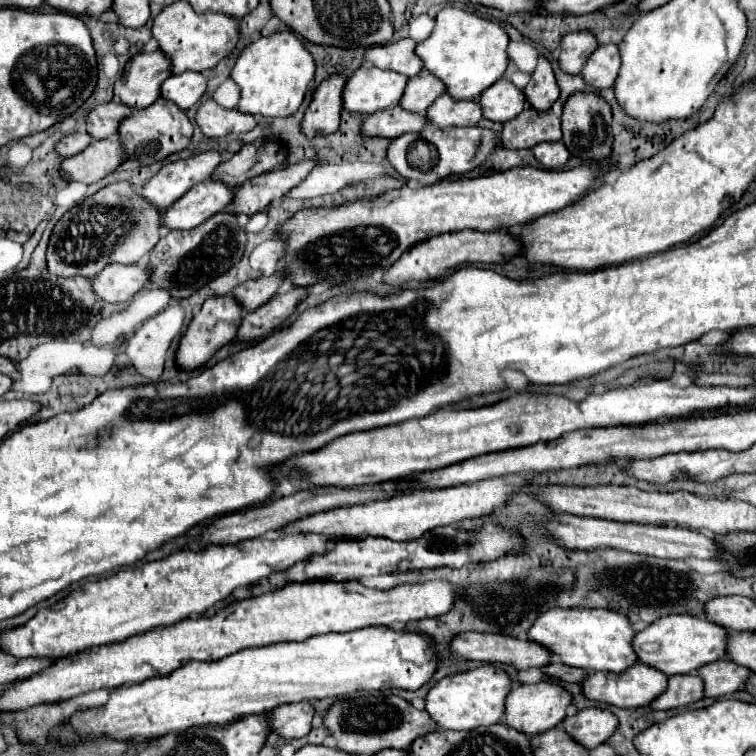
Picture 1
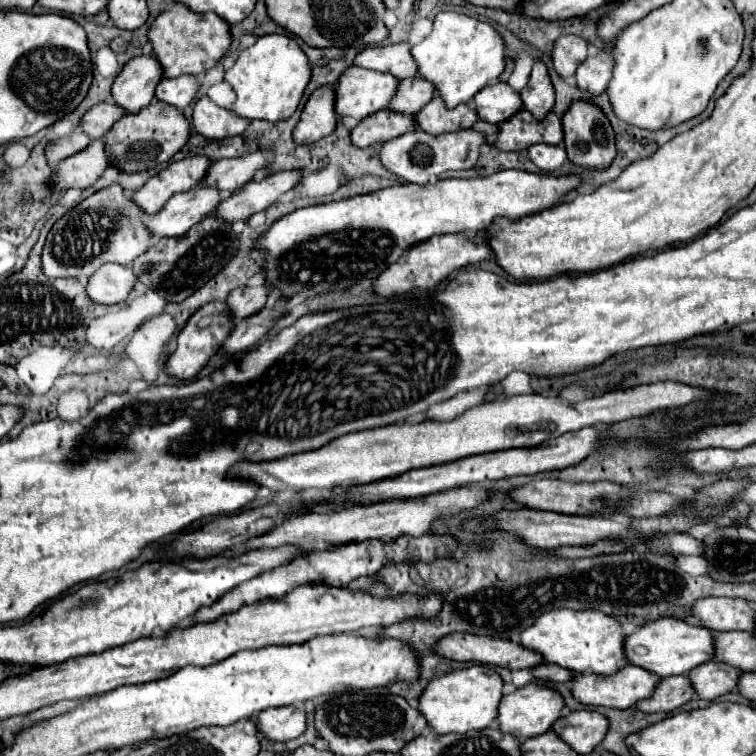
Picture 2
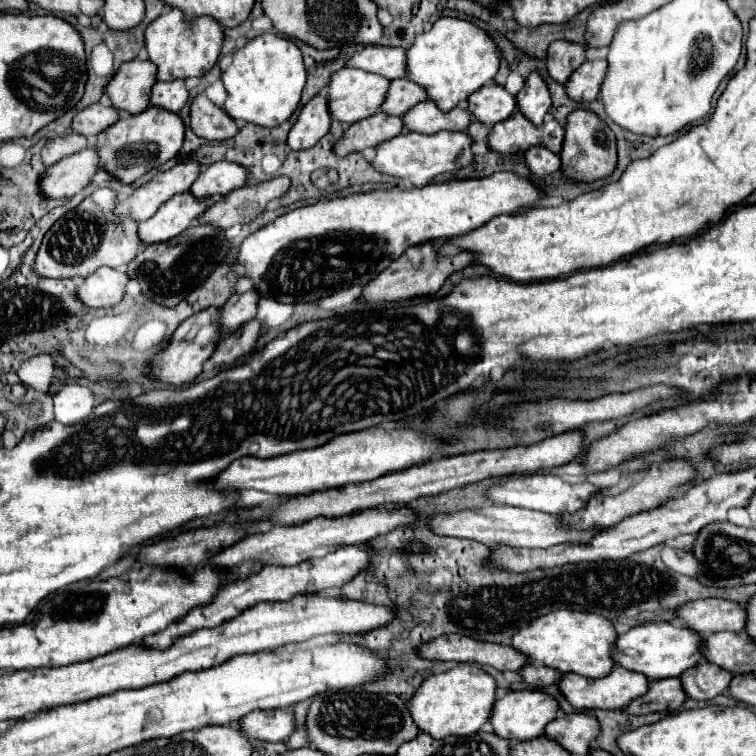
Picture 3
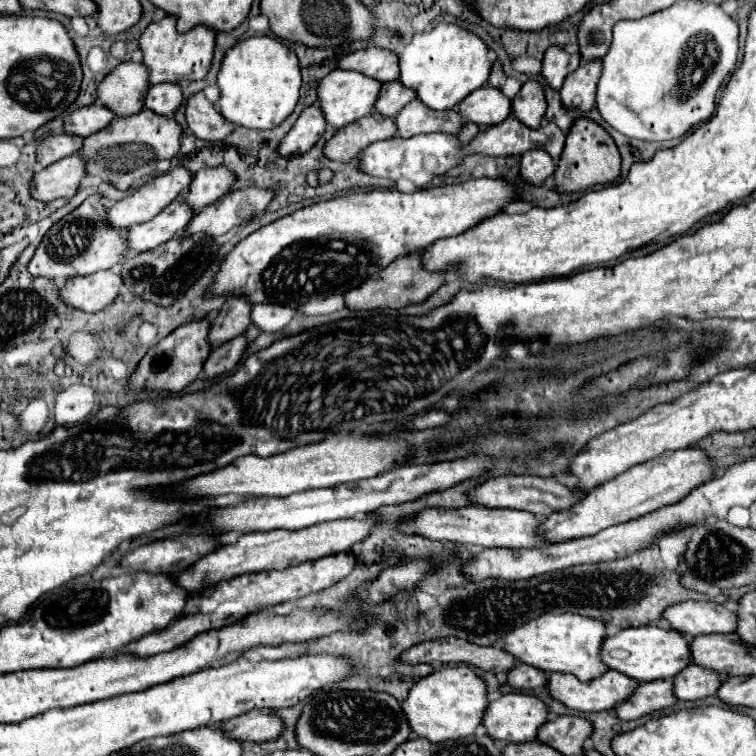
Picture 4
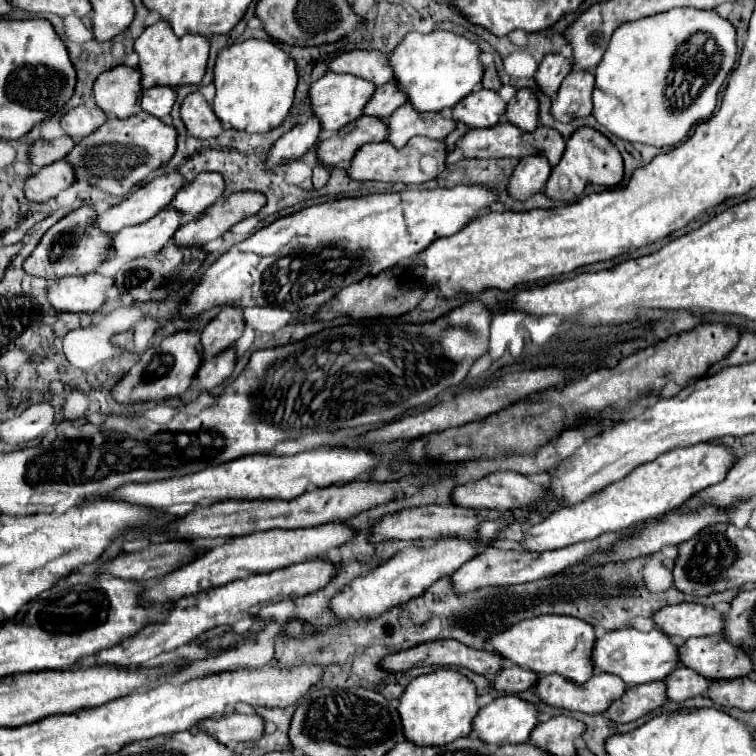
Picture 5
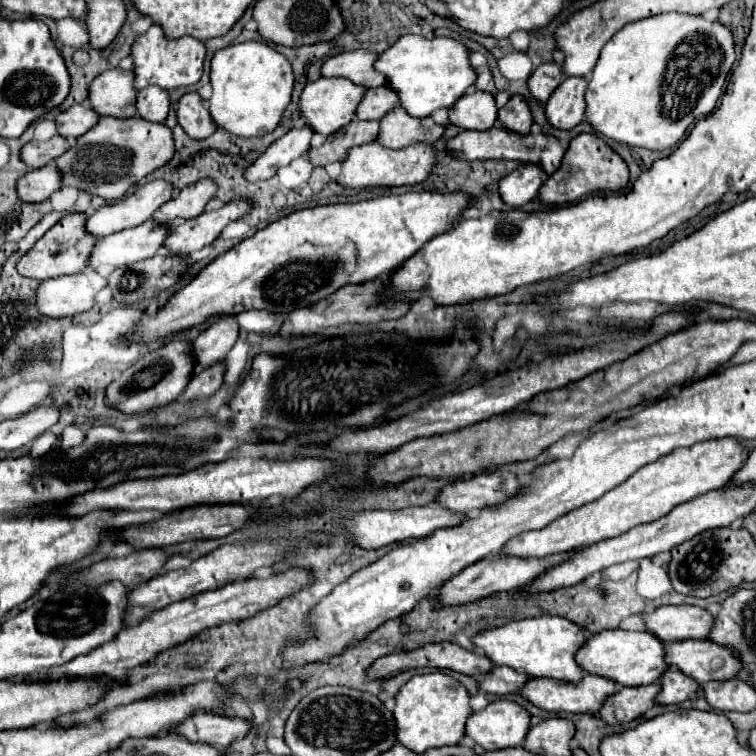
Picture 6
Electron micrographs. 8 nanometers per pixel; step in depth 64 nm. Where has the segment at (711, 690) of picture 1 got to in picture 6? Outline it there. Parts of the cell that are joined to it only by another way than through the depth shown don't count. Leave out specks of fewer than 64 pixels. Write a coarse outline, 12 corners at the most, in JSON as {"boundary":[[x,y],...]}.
{"boundary":[[668,668],[658,682],[658,704],[680,704],[700,688]]}

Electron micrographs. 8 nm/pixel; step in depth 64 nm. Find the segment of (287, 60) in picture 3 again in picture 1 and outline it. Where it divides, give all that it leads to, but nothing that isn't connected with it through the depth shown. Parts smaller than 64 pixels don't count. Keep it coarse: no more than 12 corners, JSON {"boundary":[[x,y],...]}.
{"boundary":[[292,30],[242,50],[230,78],[238,110],[294,114],[314,56]]}

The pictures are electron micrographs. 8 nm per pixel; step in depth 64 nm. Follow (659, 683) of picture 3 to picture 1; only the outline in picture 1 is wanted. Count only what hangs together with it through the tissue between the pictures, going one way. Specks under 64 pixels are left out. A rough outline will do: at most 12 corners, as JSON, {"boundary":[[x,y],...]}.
{"boundary":[[696,674],[670,676],[650,708],[672,710],[704,698]]}

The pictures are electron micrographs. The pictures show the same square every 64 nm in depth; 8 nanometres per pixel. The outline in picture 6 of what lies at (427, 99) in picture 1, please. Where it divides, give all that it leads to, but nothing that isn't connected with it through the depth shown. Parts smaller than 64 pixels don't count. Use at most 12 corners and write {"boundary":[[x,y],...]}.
{"boundary":[[388,86],[370,88],[356,116],[382,120],[398,106],[396,92]]}

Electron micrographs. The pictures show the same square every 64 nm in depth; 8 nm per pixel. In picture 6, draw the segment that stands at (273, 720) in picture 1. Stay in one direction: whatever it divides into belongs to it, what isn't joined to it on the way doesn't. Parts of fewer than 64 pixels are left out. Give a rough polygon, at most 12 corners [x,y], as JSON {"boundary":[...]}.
{"boundary":[[198,712],[170,732],[228,748],[252,730],[244,718]]}

